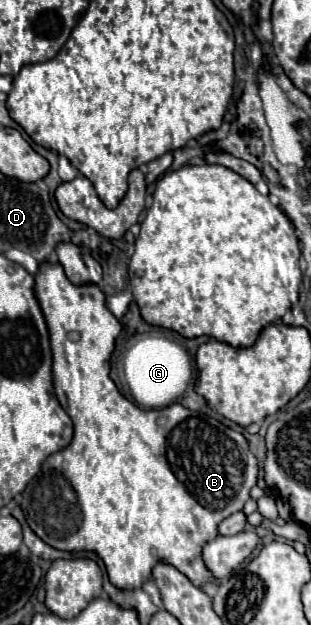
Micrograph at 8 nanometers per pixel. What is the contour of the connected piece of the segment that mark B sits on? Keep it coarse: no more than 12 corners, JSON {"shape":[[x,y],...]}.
{"shape":[[41,264],[55,394],[75,426],[23,490],[29,528],[113,586],[197,588],[243,510],[241,432],[109,378],[99,286]]}

